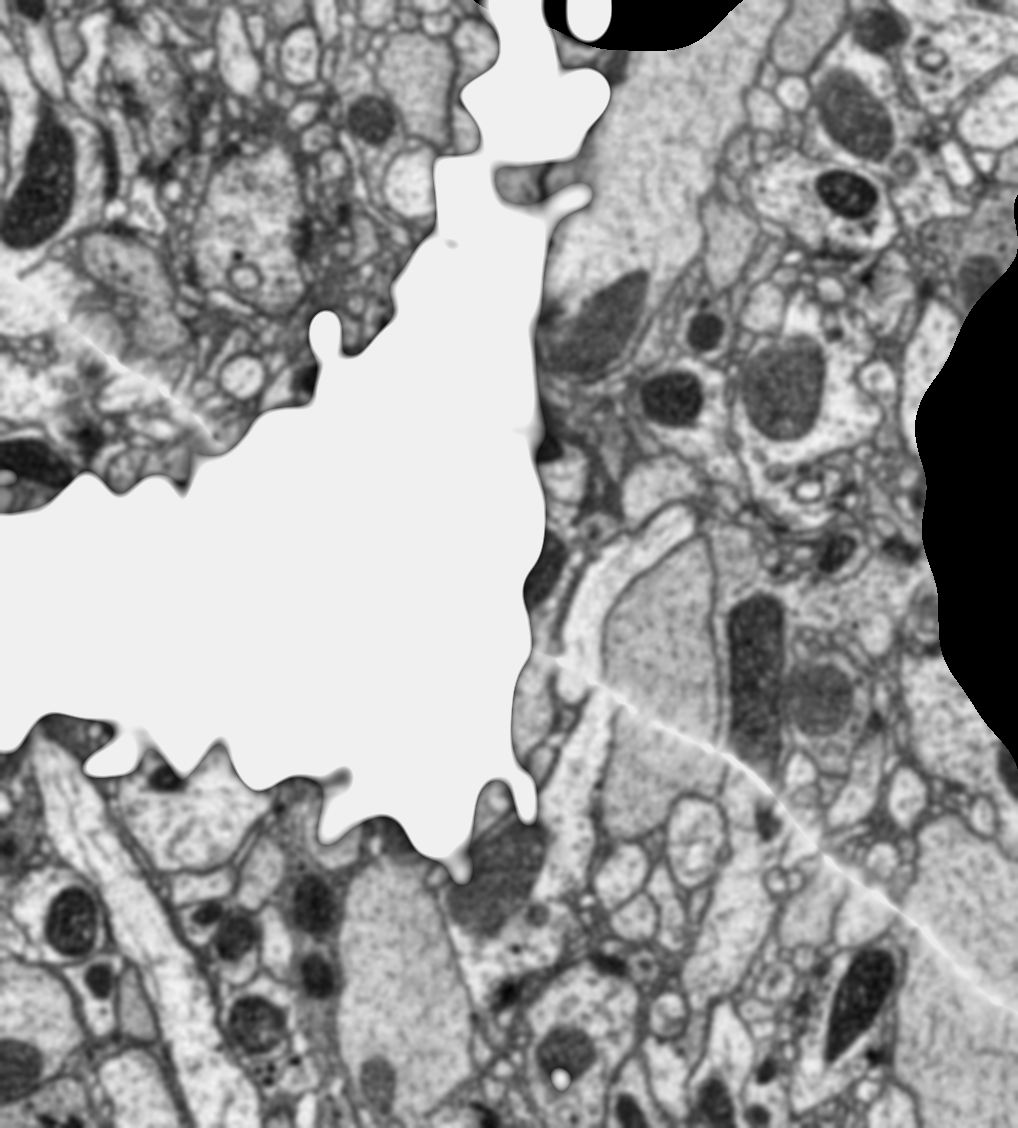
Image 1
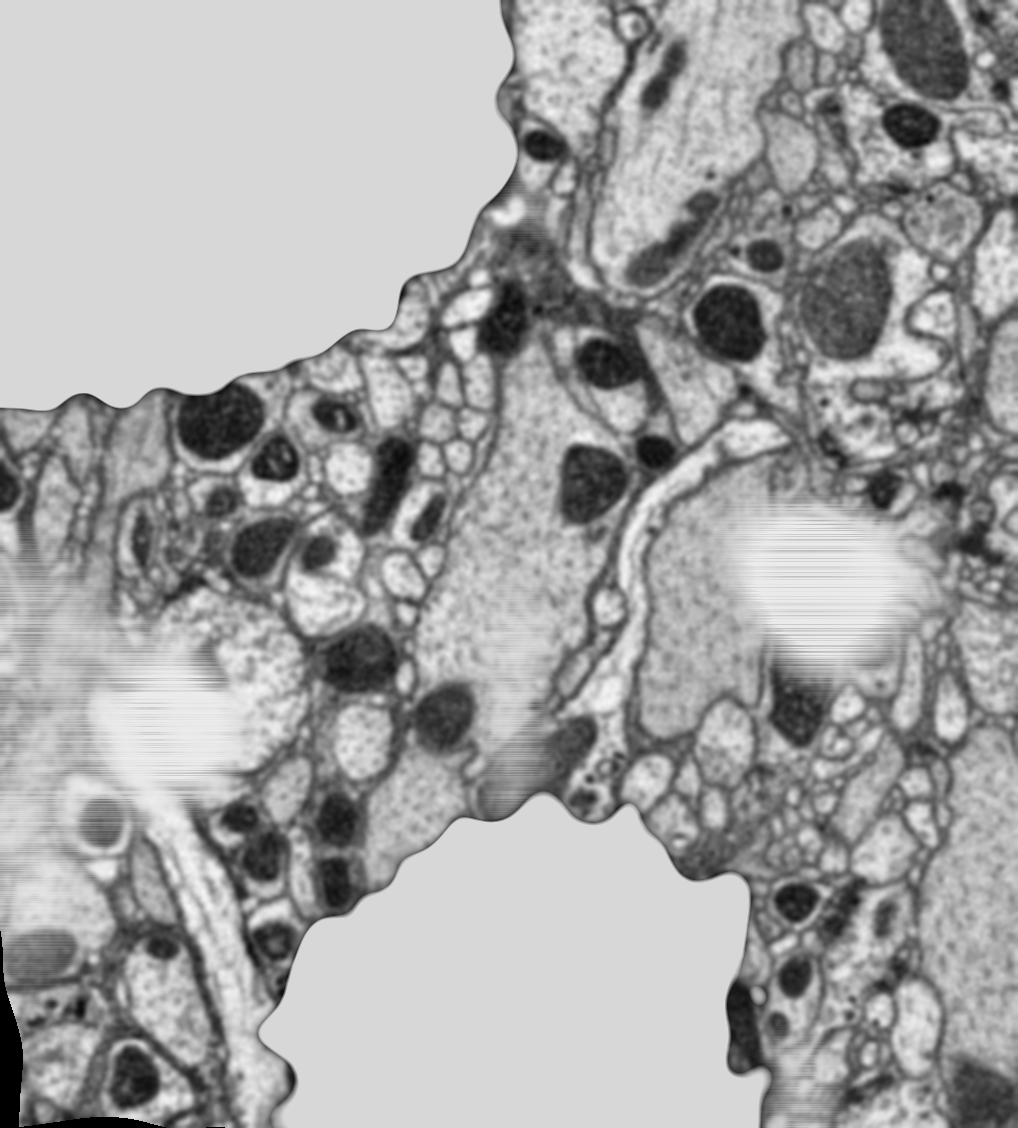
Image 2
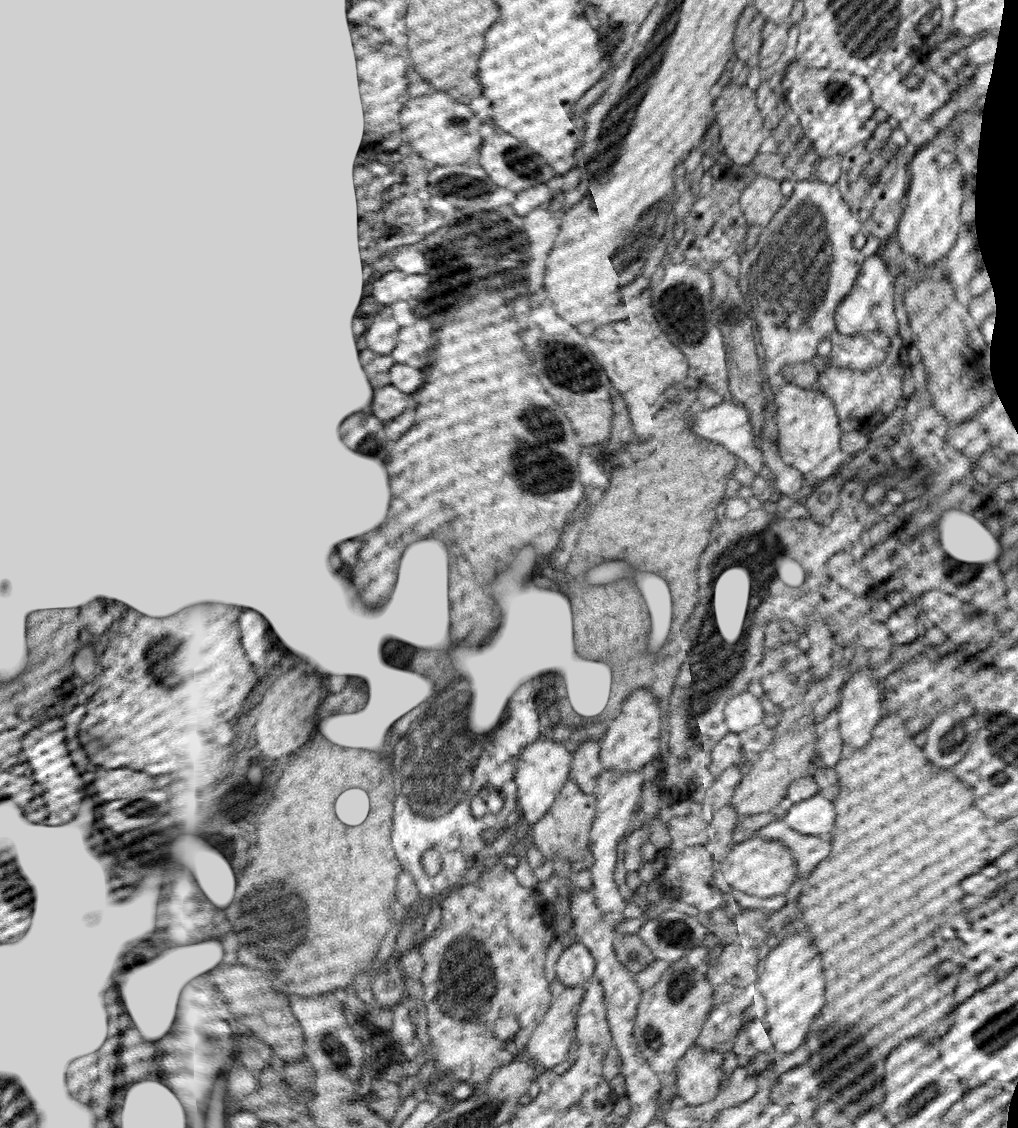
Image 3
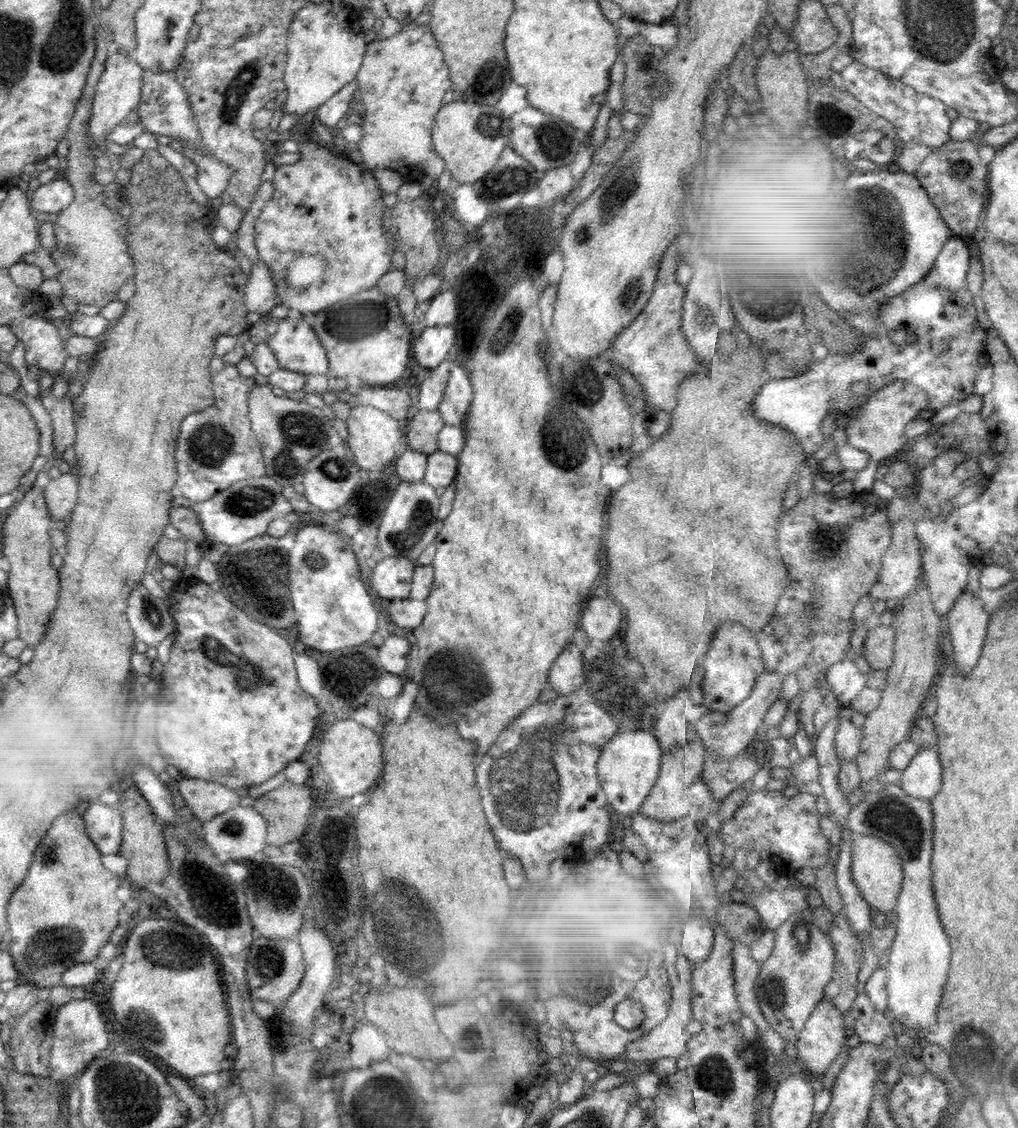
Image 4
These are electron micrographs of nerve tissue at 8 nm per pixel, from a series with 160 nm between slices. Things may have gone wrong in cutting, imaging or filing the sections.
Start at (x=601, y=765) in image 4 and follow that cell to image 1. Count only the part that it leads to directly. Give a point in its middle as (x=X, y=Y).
(x=624, y=872)

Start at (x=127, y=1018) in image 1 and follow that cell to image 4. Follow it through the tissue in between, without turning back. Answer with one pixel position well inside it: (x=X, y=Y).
(x=143, y=845)

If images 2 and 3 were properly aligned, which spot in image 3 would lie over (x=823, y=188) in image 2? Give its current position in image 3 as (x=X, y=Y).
(x=770, y=174)

